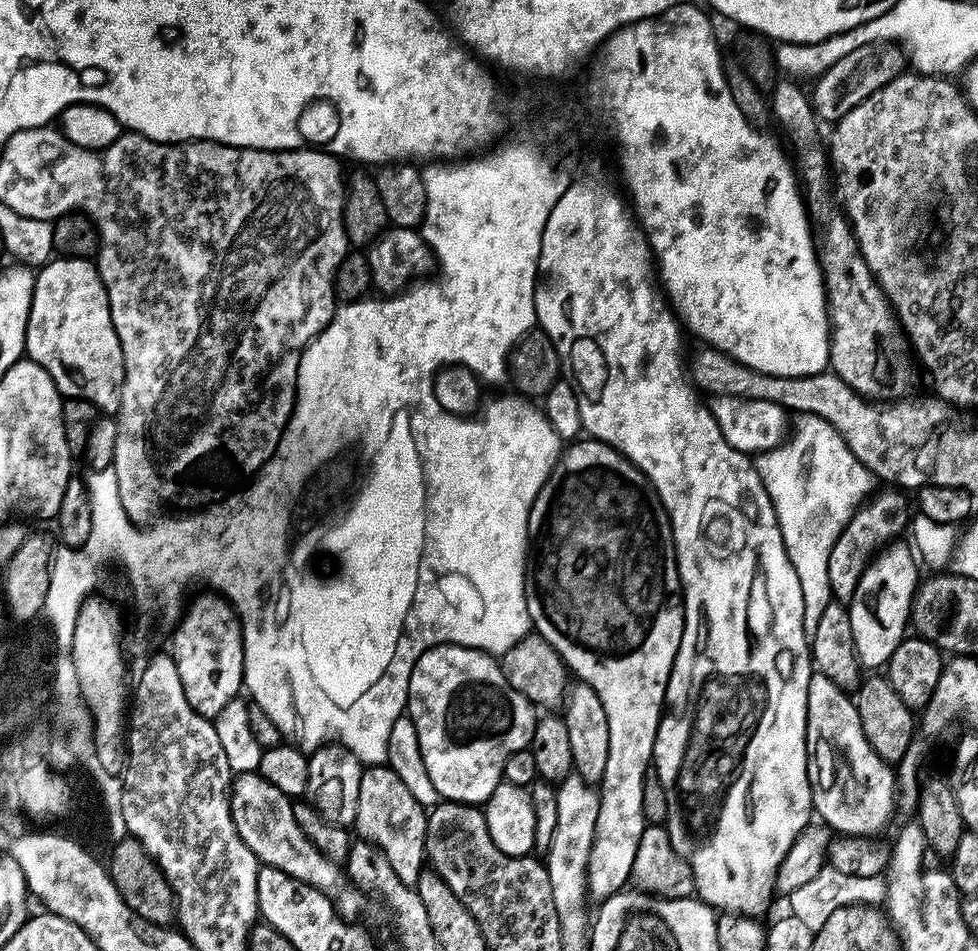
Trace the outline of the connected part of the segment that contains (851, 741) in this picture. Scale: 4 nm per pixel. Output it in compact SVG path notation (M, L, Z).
M813 674L810 678L810 686L808 687L808 725L806 726L806 746L808 747L808 777L810 778L810 786L812 787L812 806L817 817L821 816L823 823L827 825L833 833L842 836L865 836L867 838L876 838L881 835L880 831L887 826L892 820L892 812L898 808L898 793L896 790L896 774L893 765L887 764L882 758L878 758L878 754L874 754L874 750L870 746L870 742L866 742L866 734L862 734L862 722L858 718L858 710L856 709L856 701L845 689L840 688L834 682L830 682L830 678L819 674Z

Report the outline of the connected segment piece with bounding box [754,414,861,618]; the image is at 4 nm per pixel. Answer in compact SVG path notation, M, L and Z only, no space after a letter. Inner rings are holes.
M797 415L790 428L791 435L784 443L759 453L754 460L758 478L762 478L762 486L776 511L786 554L794 566L794 574L798 574L798 582L802 586L802 606L808 618L820 616L822 610L833 603L828 573L830 550L834 550L834 542L838 542L842 530L861 505L858 492L842 490L842 476L828 476L828 460L800 460L804 450L812 450L812 434L816 432L816 424L817 416Z

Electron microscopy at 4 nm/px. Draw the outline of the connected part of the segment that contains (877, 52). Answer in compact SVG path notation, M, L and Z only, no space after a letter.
M887 42L884 45L880 43L870 43L869 46L862 46L854 50L851 54L846 54L845 58L836 62L834 66L830 67L821 76L815 79L814 88L810 90L810 99L812 101L812 111L815 113L819 121L829 122L834 124L845 116L856 105L860 105L870 94L881 89L886 82L893 80L895 76L901 75L908 66L907 53L903 50L901 45L893 42Z

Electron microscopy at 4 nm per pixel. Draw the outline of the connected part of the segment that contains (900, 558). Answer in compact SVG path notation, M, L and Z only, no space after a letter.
M893 542L873 556L854 590L854 598L846 605L850 614L852 650L864 670L883 669L910 628L912 598L918 587L918 560L907 543L900 543L904 542Z

